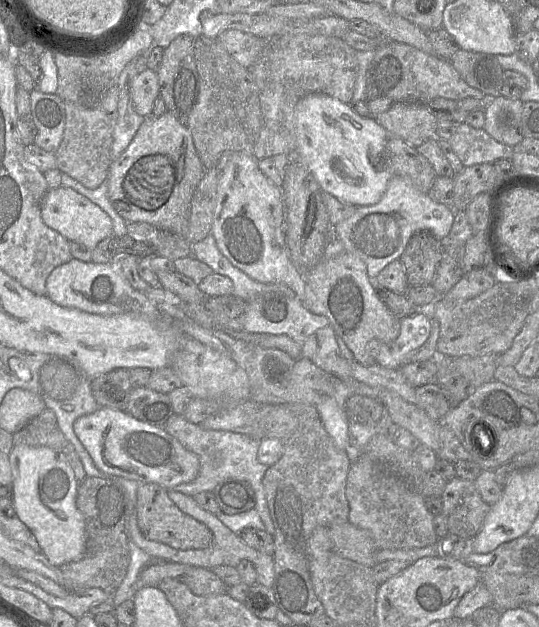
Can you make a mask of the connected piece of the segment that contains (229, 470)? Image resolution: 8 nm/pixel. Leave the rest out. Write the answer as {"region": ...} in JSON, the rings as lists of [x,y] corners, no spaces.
{"region":[[[173,413],[169,417],[163,429],[169,435],[176,438],[184,448],[198,455],[200,460],[200,469],[196,478],[190,482],[181,483],[171,490],[193,497],[203,491],[213,492],[220,482],[229,478],[245,481],[251,485],[255,492],[255,508],[265,525],[265,530],[274,536],[275,527],[270,515],[263,486],[263,477],[269,466],[262,464],[258,460],[260,441],[247,434],[225,430],[206,430],[199,424],[189,422],[183,414],[177,413]]]}

